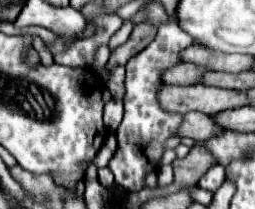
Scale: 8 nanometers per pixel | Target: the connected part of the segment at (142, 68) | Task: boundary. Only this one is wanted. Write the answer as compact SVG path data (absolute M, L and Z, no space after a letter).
M168 22L166 26L158 28L158 34L150 42L150 46L126 64L124 120L116 130L118 150L112 156L108 168L114 174L114 182L120 184L128 192L138 192L144 186L142 182L144 182L146 172L158 168L158 160L162 156L162 142L174 136L174 130L182 122L180 114L170 114L170 112L160 110L160 104L156 100L156 90L162 84L158 74L166 66L174 66L174 62L180 62L180 56L178 56L180 50L188 48L190 44L192 44L192 38L180 26L174 26L174 22Z

